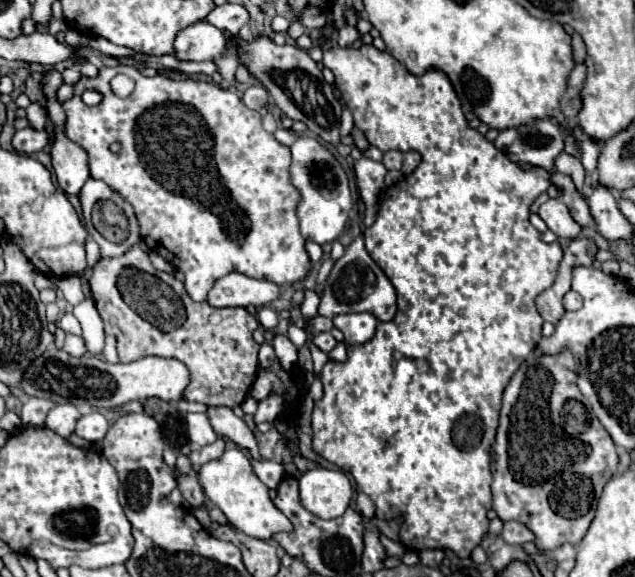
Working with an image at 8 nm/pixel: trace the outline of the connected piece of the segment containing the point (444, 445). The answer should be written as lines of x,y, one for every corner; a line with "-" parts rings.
361,45
359,49
351,47
331,47
323,53
323,65
329,67
335,75
335,87
341,91
341,97
345,105
351,109
355,127
361,129
367,137
367,141
381,149
381,151
419,151
423,161
413,171
413,175
405,177
401,183
389,187
385,191
385,201
381,203
381,209
377,213
377,219
371,227
365,229
365,249
373,257
373,261
383,269
383,273
389,277
389,281
395,287
397,293
397,313
389,323
379,323
375,337
363,345
351,345
347,347
347,361
327,361
321,371
321,383
323,383
323,399
315,403
313,409
313,449
323,455
327,461
335,463
339,469
349,471
357,483
357,491
367,493
375,507
377,517
381,519
397,519
401,517
403,523
399,527
399,539
401,543
411,551
421,549
451,549
459,557
469,557
469,553
481,543
483,535
487,533
489,519
487,511
491,509
491,447
495,443
495,431
499,425
499,409
501,409
501,397
509,383
509,379
515,375
519,365
527,359
527,355
533,353
541,339
541,325
543,317
539,315
535,307
535,297
553,285
563,251
557,241
545,243
541,239
541,233
529,223
529,207
531,203
549,189
549,173
541,167
533,171
523,171
517,163
509,161
507,155
503,155
499,149
495,149
493,143
485,141
485,137
467,125
467,119
461,111
459,97
455,95
455,89
451,87
451,81
441,71
429,71
421,77
411,75
389,51
377,51
373,45

